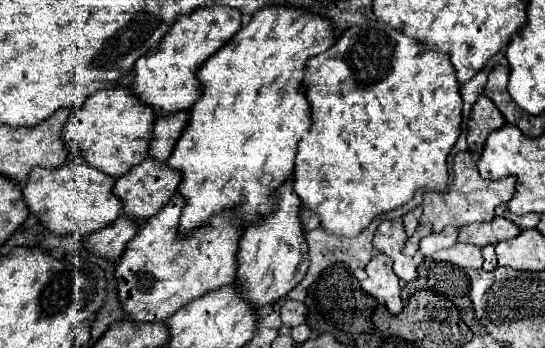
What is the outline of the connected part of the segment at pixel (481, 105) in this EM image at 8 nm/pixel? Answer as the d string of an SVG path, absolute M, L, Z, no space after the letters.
M480 94L476 104L472 106L470 120L468 120L468 136L466 136L468 150L474 150L476 154L480 154L488 134L502 128L504 124L506 124L506 120L498 112L498 108L490 102L490 98L486 94Z

